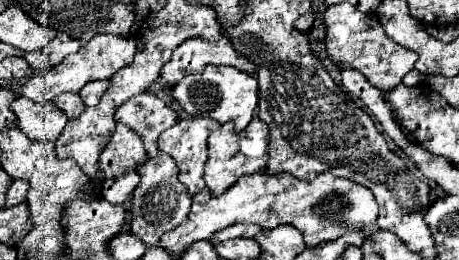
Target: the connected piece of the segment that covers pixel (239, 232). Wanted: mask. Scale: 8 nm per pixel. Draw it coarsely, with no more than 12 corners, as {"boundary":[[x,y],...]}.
{"boundary":[[230,225],[210,241],[254,237],[258,225]]}

